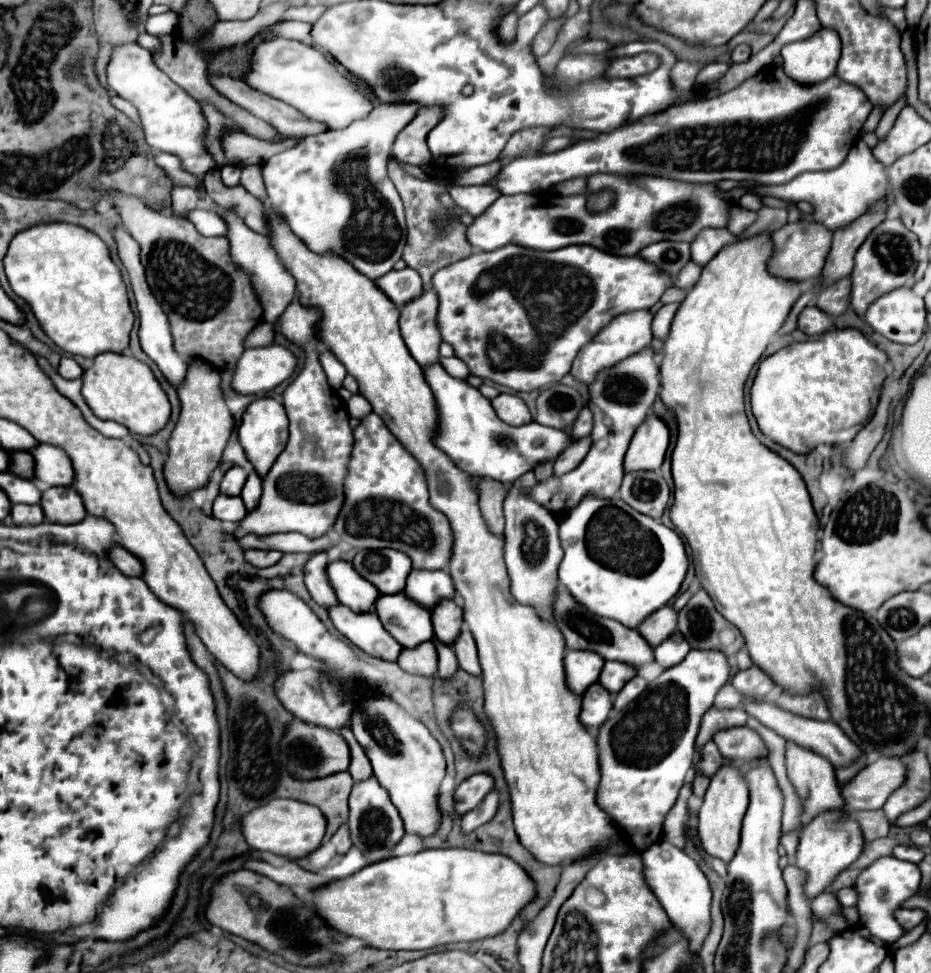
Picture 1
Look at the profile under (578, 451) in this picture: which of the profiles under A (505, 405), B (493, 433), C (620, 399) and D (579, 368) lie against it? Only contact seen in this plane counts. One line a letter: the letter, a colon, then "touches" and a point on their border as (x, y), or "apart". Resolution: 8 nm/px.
A: apart
B: touches (564, 449)
C: touches (580, 462)
D: apart

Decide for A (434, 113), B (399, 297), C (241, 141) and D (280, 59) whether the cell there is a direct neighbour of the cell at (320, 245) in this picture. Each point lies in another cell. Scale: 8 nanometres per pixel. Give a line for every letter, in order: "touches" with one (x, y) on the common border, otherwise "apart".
A: touches (401, 129)
B: touches (384, 274)
C: touches (282, 151)
D: touches (355, 119)

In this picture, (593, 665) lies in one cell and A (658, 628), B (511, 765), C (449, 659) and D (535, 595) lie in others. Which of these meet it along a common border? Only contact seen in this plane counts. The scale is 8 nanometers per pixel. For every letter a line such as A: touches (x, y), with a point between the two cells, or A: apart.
A: apart
B: touches (564, 677)
C: apart
D: apart

